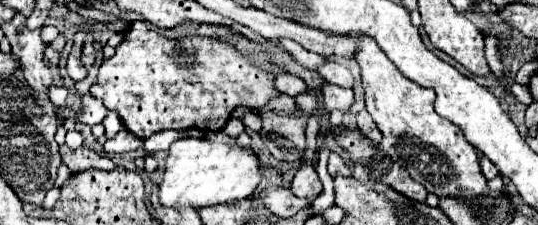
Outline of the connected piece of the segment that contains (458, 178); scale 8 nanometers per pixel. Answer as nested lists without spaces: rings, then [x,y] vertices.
[[[363,34],[355,38],[359,38],[359,50],[355,52],[355,60],[361,68],[367,112],[383,134],[381,142],[377,144],[379,150],[387,154],[393,162],[405,166],[417,182],[421,182],[429,192],[437,194],[439,198],[479,198],[485,194],[501,198],[501,192],[491,192],[487,188],[487,180],[479,168],[477,152],[465,140],[459,126],[445,120],[433,110],[435,92],[407,80],[383,54],[373,38]]]

